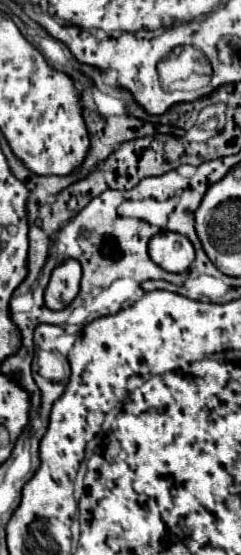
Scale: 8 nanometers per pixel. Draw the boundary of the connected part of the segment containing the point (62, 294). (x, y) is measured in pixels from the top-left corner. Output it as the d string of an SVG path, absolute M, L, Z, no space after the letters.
M67 259L51 275L51 281L45 291L45 305L49 309L65 309L79 293L81 281L81 263Z

